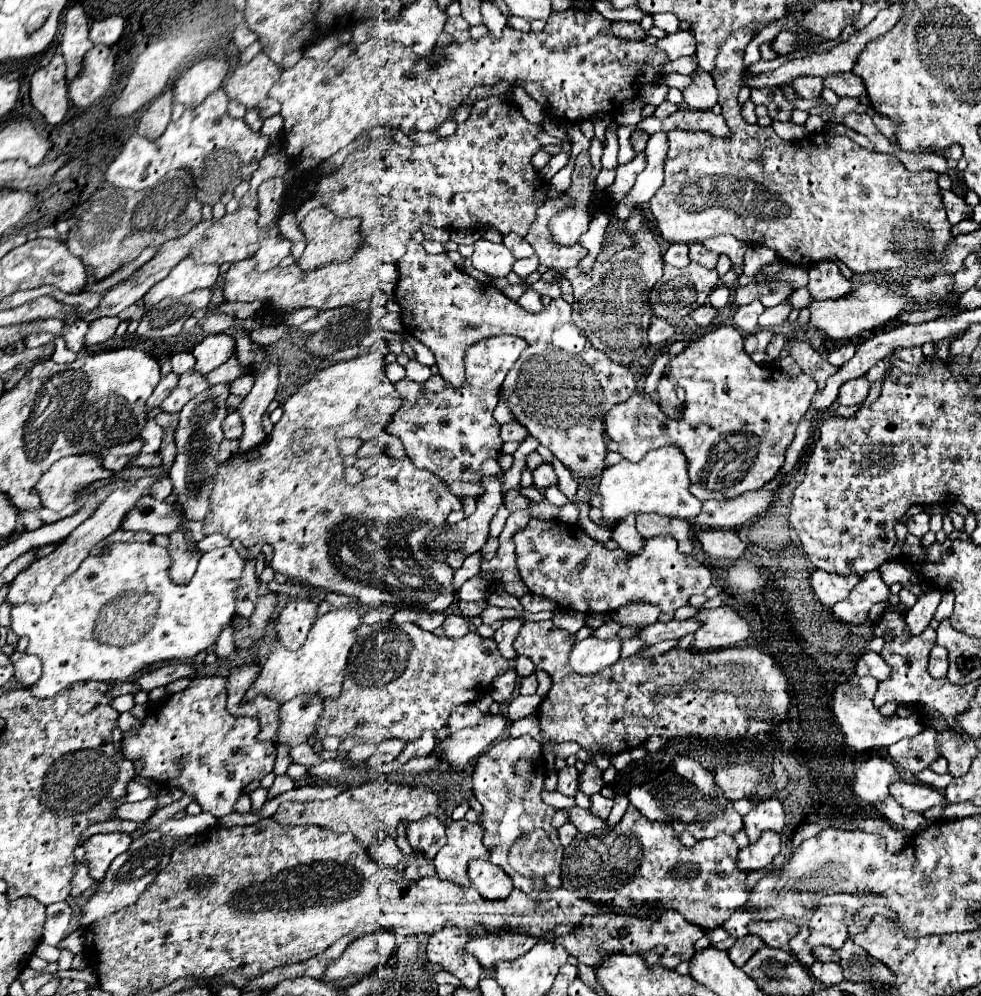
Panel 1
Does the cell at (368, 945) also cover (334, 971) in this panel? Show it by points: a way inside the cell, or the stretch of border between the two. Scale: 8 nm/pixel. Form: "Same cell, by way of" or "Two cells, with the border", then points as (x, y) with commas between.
Same cell, by way of (348, 954)

